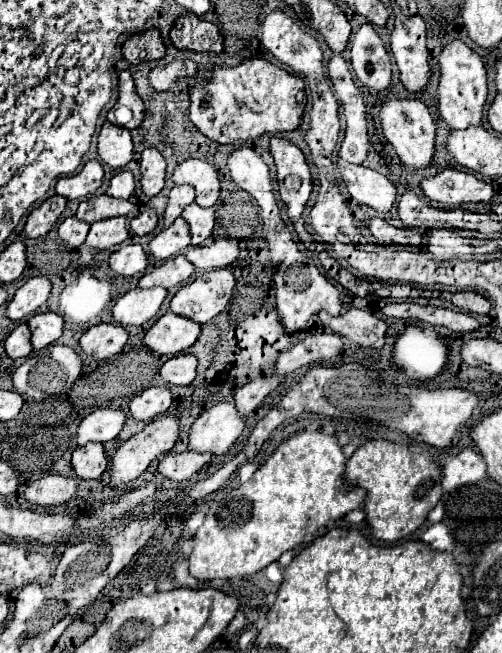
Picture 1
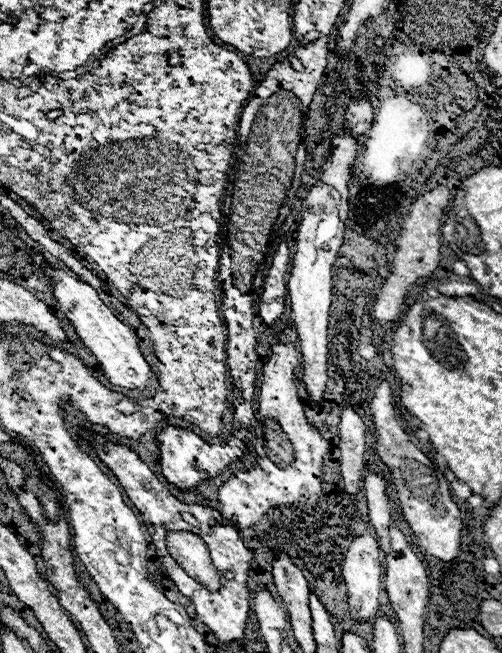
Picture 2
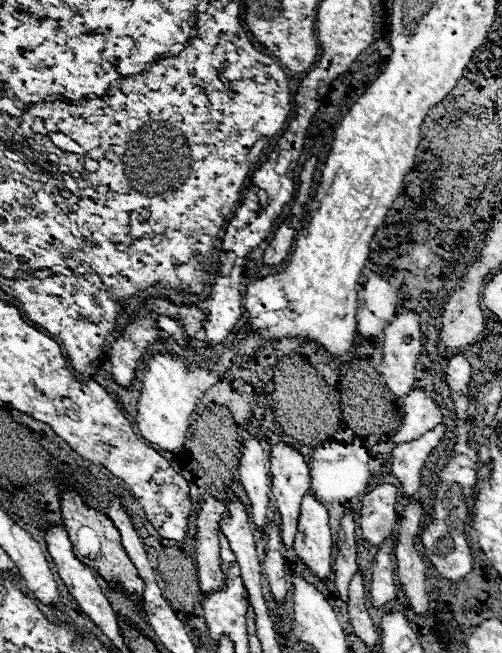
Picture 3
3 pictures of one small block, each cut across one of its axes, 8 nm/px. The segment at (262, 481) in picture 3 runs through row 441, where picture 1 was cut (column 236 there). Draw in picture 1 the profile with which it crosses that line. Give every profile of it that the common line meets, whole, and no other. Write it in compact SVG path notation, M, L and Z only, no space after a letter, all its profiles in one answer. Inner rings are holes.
M214 240L202 248L192 248L184 254L200 272L216 270L232 264L238 258L238 244L232 240Z

